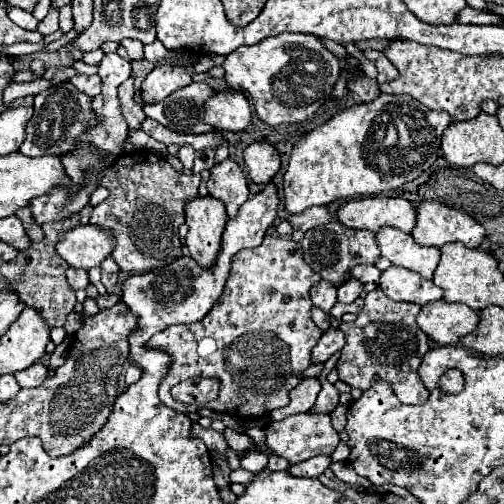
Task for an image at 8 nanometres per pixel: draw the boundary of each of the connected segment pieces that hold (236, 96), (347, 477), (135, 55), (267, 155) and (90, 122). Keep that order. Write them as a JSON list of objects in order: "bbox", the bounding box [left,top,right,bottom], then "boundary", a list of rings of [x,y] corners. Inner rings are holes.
[{"bbox":[205,91,251,131],"boundary":[[[219,91],[205,103],[205,123],[219,131],[245,131],[251,125],[249,99],[237,91]]]},{"bbox":[330,462,372,488],"boundary":[[[349,462],[331,463],[330,468],[338,479],[352,486],[355,485],[368,488],[372,485],[369,480],[360,477]]]},{"bbox":[121,39,143,61],"boundary":[[[125,39],[121,45],[127,49],[127,53],[133,61],[143,61],[143,43],[139,43],[135,39]]]},{"bbox":[243,143,281,185],"boundary":[[[251,143],[243,151],[243,159],[253,183],[259,183],[259,185],[269,183],[281,167],[281,157],[275,151],[275,147],[269,143]]]},{"bbox":[19,81,97,157],"boundary":[[[69,81],[61,85],[53,85],[41,91],[39,95],[35,95],[35,103],[33,103],[35,113],[33,113],[33,119],[29,119],[25,127],[27,137],[19,151],[29,157],[65,155],[69,151],[75,151],[79,135],[83,135],[83,131],[87,131],[89,127],[97,125],[97,117],[91,109],[91,101],[93,99],[89,95],[85,95],[83,91],[77,91],[77,87],[73,87],[73,83]]]}]

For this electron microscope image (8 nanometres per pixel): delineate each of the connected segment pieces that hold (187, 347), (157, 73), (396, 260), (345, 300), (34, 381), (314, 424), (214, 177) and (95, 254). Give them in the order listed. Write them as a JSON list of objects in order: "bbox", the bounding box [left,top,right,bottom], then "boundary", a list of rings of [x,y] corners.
[{"bbox":[149,237,323,421],"boundary":[[[265,237],[259,247],[241,249],[231,259],[231,271],[223,293],[205,319],[193,325],[173,325],[155,333],[149,341],[149,347],[163,349],[173,355],[169,375],[159,385],[159,399],[173,409],[169,391],[179,383],[179,379],[213,377],[221,383],[221,389],[219,397],[205,405],[211,411],[233,415],[239,421],[255,421],[277,407],[285,407],[289,403],[289,391],[303,381],[303,371],[311,365],[313,345],[323,335],[311,319],[309,289],[317,281],[321,281],[321,277],[305,265],[301,259],[301,247],[295,241],[287,241],[283,237]]]},{"bbox":[141,65,191,103],"boundary":[[[159,65],[155,67],[141,85],[141,99],[143,103],[157,103],[163,101],[167,95],[171,95],[177,89],[183,89],[191,83],[191,73],[185,67],[179,65]]]},{"bbox":[377,227,439,279],"boundary":[[[383,227],[377,233],[377,243],[381,255],[389,259],[393,265],[415,271],[427,279],[433,277],[433,271],[439,263],[437,247],[417,245],[409,233],[403,233],[395,227]]]},{"bbox":[337,279,363,305],"boundary":[[[349,279],[337,289],[337,301],[343,305],[351,305],[361,295],[361,291],[363,291],[363,285],[357,279]]]},{"bbox":[15,363,47,387],"boundary":[[[33,363],[31,367],[27,367],[15,375],[15,379],[21,387],[39,387],[45,381],[45,377],[47,377],[47,367],[41,363]]]},{"bbox":[265,413,339,463],"boundary":[[[297,413],[283,421],[271,421],[265,427],[265,437],[269,451],[287,459],[289,463],[301,463],[317,455],[331,455],[339,445],[339,435],[332,426],[331,417],[313,413]]]},{"bbox":[207,159,249,217],"boundary":[[[227,159],[211,169],[211,179],[207,181],[209,195],[215,199],[221,199],[227,207],[227,217],[237,217],[239,207],[249,199],[249,187],[247,179],[241,171],[241,167]]]},{"bbox":[57,225,115,269],"boundary":[[[79,225],[65,231],[57,243],[57,253],[75,269],[99,267],[113,253],[115,239],[109,231],[95,225]]]}]

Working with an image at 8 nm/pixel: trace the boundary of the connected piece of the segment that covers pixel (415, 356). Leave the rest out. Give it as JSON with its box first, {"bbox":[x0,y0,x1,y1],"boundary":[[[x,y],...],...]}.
{"bbox":[335,289,429,403],"boundary":[[[381,289],[367,293],[365,307],[357,315],[357,319],[353,323],[343,321],[339,325],[347,339],[345,347],[341,349],[341,357],[335,365],[339,371],[339,379],[361,391],[367,391],[375,381],[387,381],[401,403],[425,403],[429,399],[429,389],[421,385],[417,367],[423,355],[429,351],[429,339],[415,321],[419,309],[421,307],[413,303],[391,301]]]}

